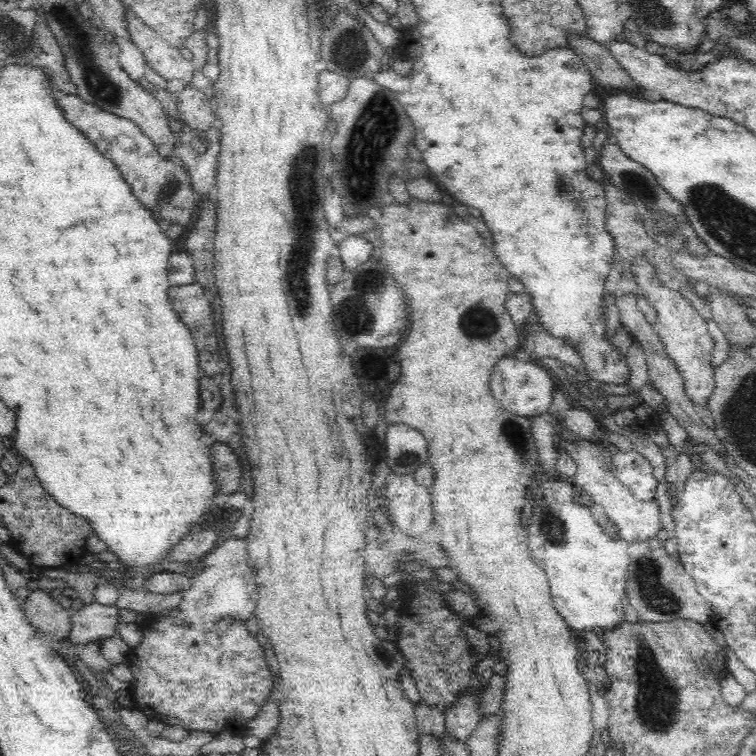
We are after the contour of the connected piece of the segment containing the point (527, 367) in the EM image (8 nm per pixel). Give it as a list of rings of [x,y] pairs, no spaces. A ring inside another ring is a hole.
[[[512,354],[502,357],[494,366],[489,380],[489,389],[493,398],[501,404],[503,412],[533,418],[546,413],[550,408],[556,383],[556,379],[546,367],[537,366],[529,360],[518,360]]]

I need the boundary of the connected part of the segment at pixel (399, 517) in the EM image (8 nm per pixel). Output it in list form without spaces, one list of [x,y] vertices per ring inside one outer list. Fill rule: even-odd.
[[[391,472],[386,479],[387,485],[381,494],[388,497],[388,507],[382,513],[382,518],[395,522],[396,526],[406,536],[419,537],[433,528],[432,505],[430,505],[429,489],[415,482],[409,474],[396,474]]]

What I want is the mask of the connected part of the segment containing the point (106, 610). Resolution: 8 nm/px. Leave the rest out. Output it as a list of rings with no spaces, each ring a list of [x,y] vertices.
[[[94,602],[72,612],[70,634],[67,641],[77,648],[112,637],[115,634],[120,609]]]

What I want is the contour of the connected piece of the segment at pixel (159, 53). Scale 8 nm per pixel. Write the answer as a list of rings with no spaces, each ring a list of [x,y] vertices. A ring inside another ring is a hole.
[[[126,9],[124,11],[126,28],[131,40],[144,55],[145,61],[166,81],[180,80],[184,85],[188,86],[193,79],[195,68],[192,61],[186,61],[180,55],[179,47],[172,47],[170,43],[165,41],[157,32],[154,32],[134,11]]]

